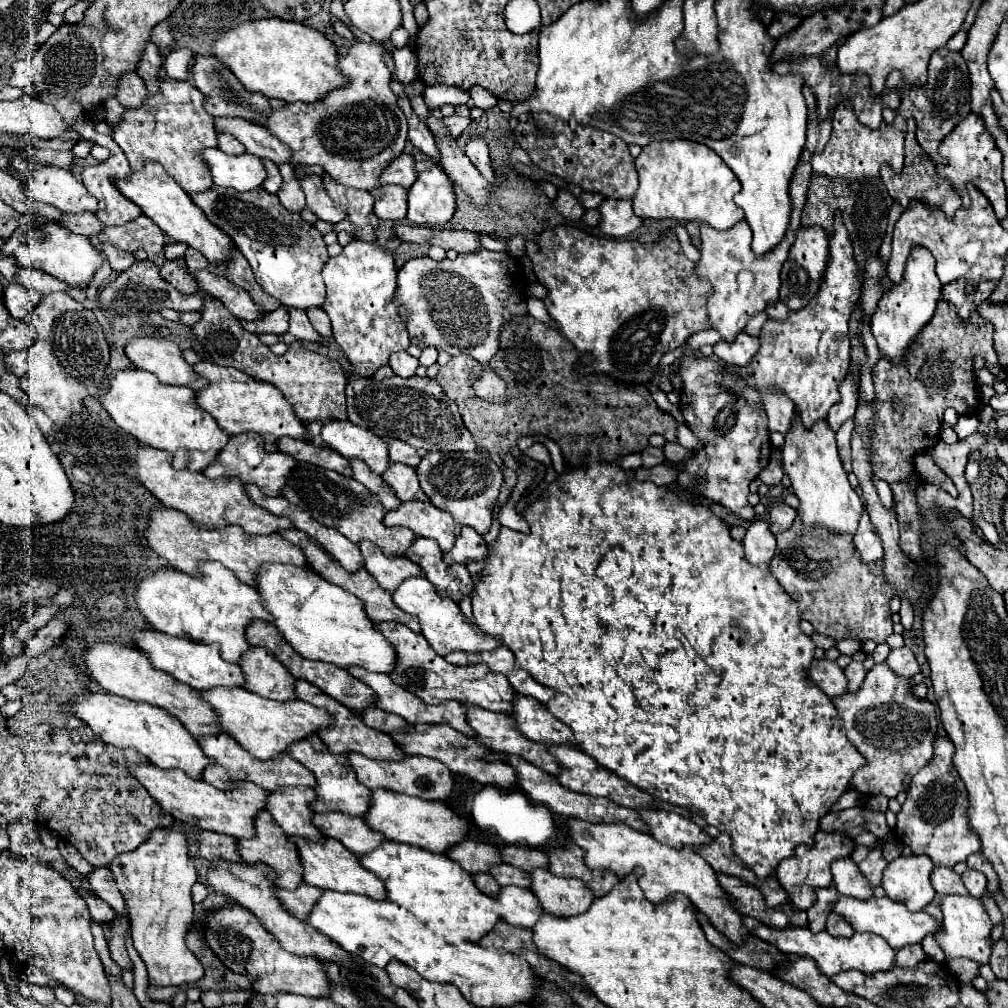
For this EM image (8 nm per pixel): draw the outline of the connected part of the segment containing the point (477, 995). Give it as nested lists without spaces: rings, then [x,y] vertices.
[[[326,889],[326,891],[322,891],[322,897],[316,901],[312,911],[304,919],[304,923],[308,927],[320,931],[322,935],[332,939],[334,943],[338,943],[348,953],[362,957],[370,965],[386,967],[390,959],[398,959],[398,961],[414,967],[428,981],[452,983],[476,1007],[492,1007],[492,1005],[506,1007],[506,1005],[516,1005],[516,1003],[530,1003],[534,999],[534,995],[536,995],[536,985],[538,985],[536,979],[534,979],[536,975],[530,969],[530,965],[524,963],[524,959],[520,955],[512,955],[508,951],[500,951],[500,949],[494,949],[494,947],[484,949],[478,943],[470,943],[470,941],[462,941],[460,945],[444,943],[420,919],[416,919],[412,913],[408,913],[398,903],[392,903],[388,899],[386,901],[376,901],[376,899],[370,899],[366,895],[338,893],[338,891],[328,891]]]

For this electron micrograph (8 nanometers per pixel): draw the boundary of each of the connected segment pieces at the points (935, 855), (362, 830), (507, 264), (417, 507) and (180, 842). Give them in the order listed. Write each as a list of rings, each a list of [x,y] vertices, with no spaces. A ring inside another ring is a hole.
[[[936,737],[934,739],[934,759],[928,761],[928,765],[924,765],[912,777],[912,785],[908,789],[908,799],[902,805],[902,809],[898,813],[898,823],[894,827],[894,833],[898,833],[898,841],[908,845],[912,849],[912,853],[916,853],[916,855],[924,853],[934,861],[934,865],[946,865],[946,867],[954,867],[958,861],[964,861],[968,855],[980,851],[980,839],[968,827],[968,805],[970,805],[968,793],[966,793],[962,779],[958,777],[958,771],[952,765],[952,755],[954,755],[952,741],[948,737]]]
[[[314,813],[312,823],[326,837],[334,837],[354,855],[370,853],[376,845],[384,841],[382,833],[372,831],[362,817],[350,817],[344,813]]]
[[[480,251],[472,255],[458,255],[454,261],[434,261],[430,257],[410,259],[398,271],[398,287],[396,287],[396,303],[400,307],[400,315],[406,321],[410,341],[421,348],[435,347],[438,351],[445,351],[451,356],[457,353],[472,355],[480,365],[482,373],[472,385],[476,395],[490,403],[504,403],[506,401],[506,383],[500,379],[494,369],[490,367],[492,355],[498,351],[498,331],[502,323],[506,323],[512,315],[526,315],[526,299],[524,299],[524,277],[518,261],[512,259],[508,253],[494,253],[494,251]]]
[[[402,501],[398,509],[386,511],[386,527],[408,527],[418,537],[430,537],[438,541],[442,551],[450,551],[454,545],[454,521],[452,515],[424,501]]]
[[[182,825],[156,829],[152,837],[130,853],[120,853],[108,865],[114,873],[118,889],[124,893],[130,911],[130,931],[134,947],[148,969],[154,987],[186,985],[204,977],[204,967],[186,947],[186,933],[192,925],[194,901],[190,889],[196,883],[196,867],[188,859],[188,845]]]

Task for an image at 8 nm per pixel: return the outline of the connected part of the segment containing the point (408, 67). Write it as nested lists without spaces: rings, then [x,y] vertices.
[[[402,47],[402,49],[394,49],[392,51],[392,59],[394,59],[394,79],[400,83],[412,83],[418,77],[416,71],[416,57],[414,57],[414,49],[412,47]]]

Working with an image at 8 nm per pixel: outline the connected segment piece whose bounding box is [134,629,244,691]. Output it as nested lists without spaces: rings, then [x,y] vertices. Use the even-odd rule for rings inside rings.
[[[138,629],[138,631],[134,631],[134,639],[136,639],[138,649],[142,649],[148,655],[152,667],[170,673],[174,679],[190,685],[192,689],[202,691],[202,689],[210,689],[216,685],[224,685],[224,687],[242,687],[244,685],[244,675],[242,675],[240,667],[224,661],[220,657],[216,645],[196,643],[188,637],[160,633],[156,629]]]

